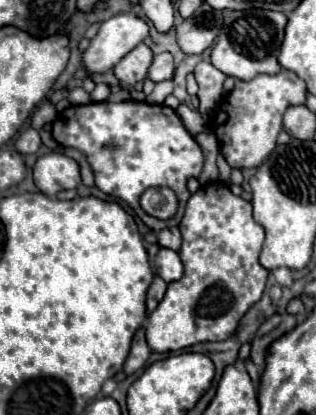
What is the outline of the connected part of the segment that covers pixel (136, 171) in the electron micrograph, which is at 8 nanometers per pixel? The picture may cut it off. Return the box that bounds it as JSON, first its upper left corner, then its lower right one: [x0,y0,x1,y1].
[52,101,204,233]

